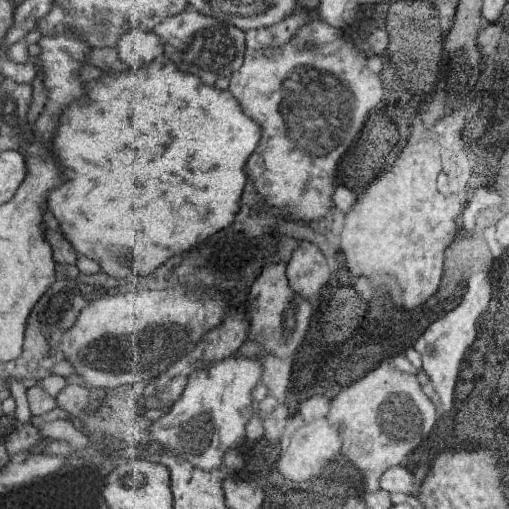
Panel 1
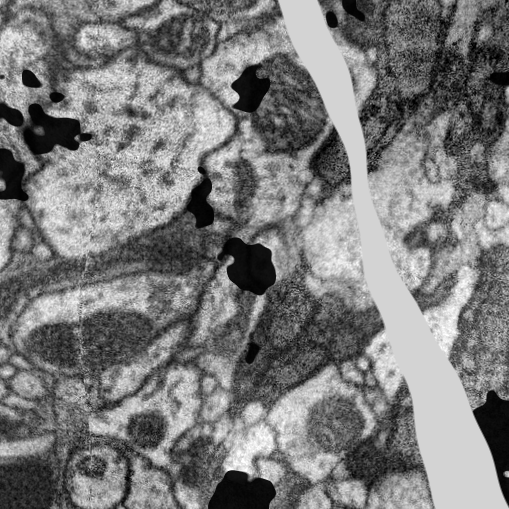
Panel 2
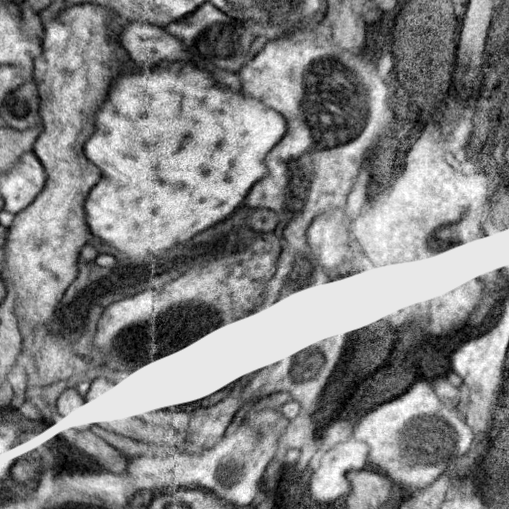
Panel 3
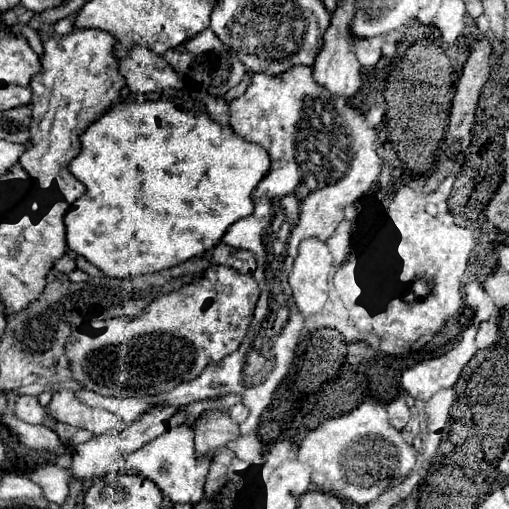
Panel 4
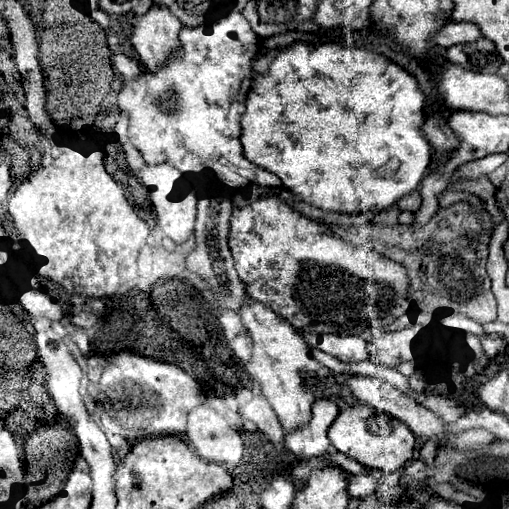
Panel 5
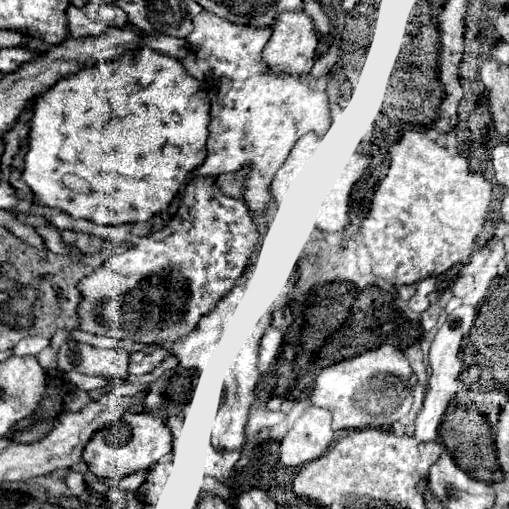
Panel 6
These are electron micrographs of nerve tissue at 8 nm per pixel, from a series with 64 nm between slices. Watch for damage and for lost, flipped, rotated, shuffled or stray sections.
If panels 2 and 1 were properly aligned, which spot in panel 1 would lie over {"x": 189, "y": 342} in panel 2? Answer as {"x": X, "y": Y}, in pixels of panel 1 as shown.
{"x": 234, "y": 349}

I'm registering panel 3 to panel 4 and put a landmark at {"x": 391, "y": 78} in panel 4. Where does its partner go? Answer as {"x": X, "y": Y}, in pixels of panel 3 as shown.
{"x": 396, "y": 32}

